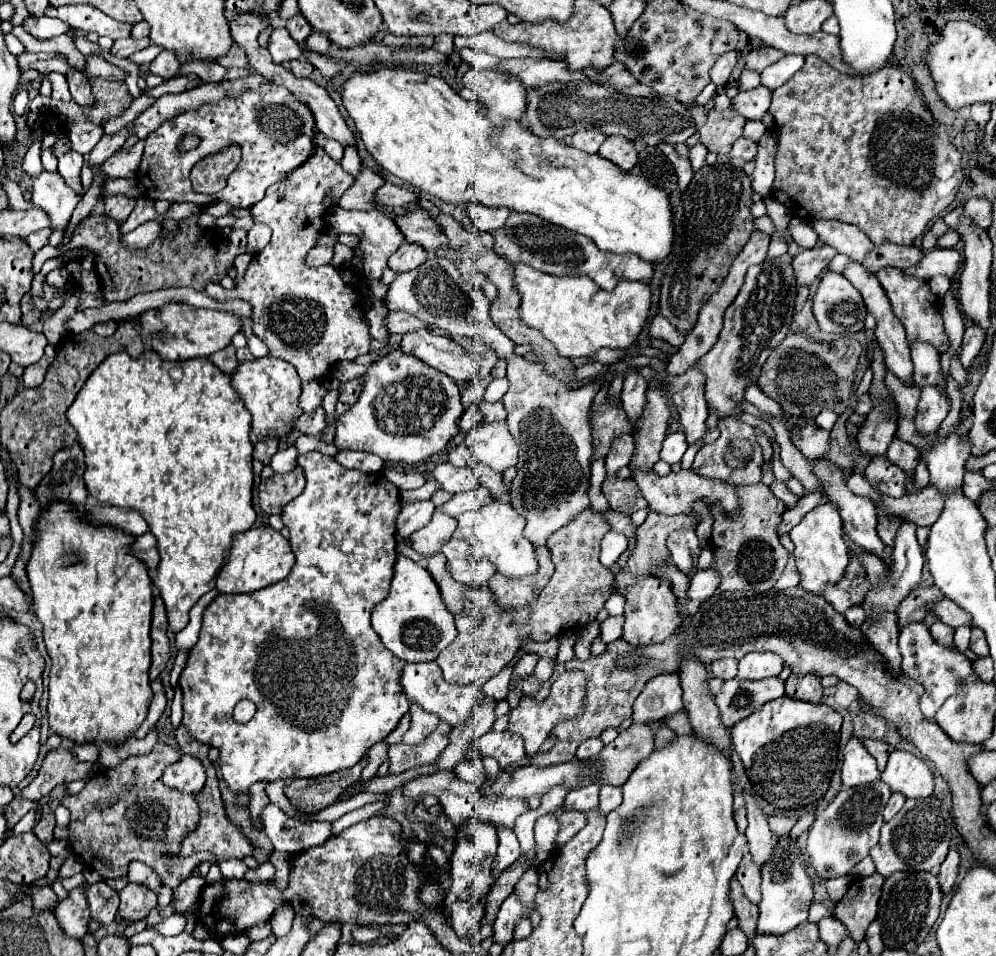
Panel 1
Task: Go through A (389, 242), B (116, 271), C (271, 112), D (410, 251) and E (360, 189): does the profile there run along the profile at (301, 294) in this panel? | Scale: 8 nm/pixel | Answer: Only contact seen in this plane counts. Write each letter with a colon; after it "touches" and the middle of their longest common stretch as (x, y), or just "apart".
A: touches (324, 216)
B: touches (208, 283)
C: touches (288, 173)
D: apart
E: touches (347, 188)

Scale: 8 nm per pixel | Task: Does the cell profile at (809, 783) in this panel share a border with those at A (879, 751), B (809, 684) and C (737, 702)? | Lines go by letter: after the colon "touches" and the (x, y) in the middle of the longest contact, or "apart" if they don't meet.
A: apart
B: touches (801, 700)
C: touches (756, 711)

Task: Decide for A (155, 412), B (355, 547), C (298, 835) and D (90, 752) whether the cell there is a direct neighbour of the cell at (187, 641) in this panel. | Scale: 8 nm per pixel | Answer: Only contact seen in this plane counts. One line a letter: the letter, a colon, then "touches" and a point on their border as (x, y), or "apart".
A: touches (192, 607)
B: touches (201, 620)
C: apart
D: apart

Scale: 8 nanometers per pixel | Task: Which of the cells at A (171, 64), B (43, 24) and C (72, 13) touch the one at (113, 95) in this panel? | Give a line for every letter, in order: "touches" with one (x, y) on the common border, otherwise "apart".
A: apart
B: apart
C: apart

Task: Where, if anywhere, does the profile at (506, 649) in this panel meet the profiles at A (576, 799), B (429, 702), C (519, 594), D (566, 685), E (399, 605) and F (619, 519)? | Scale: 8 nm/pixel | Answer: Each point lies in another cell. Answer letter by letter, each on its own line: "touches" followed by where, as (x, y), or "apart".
A: apart
B: touches (444, 677)
C: touches (538, 593)
D: apart
E: touches (452, 641)
F: touches (606, 520)

